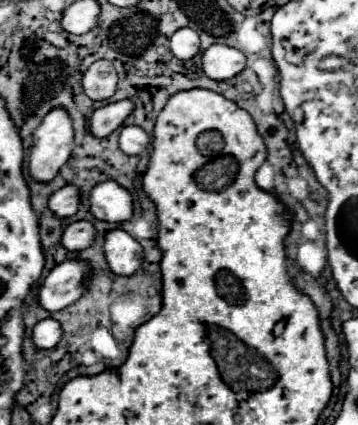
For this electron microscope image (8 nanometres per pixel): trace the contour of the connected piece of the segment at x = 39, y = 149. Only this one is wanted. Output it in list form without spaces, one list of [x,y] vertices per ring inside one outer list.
[[[52,109],[34,131],[28,171],[38,183],[52,181],[60,167],[70,159],[74,147],[72,119],[64,109]]]

